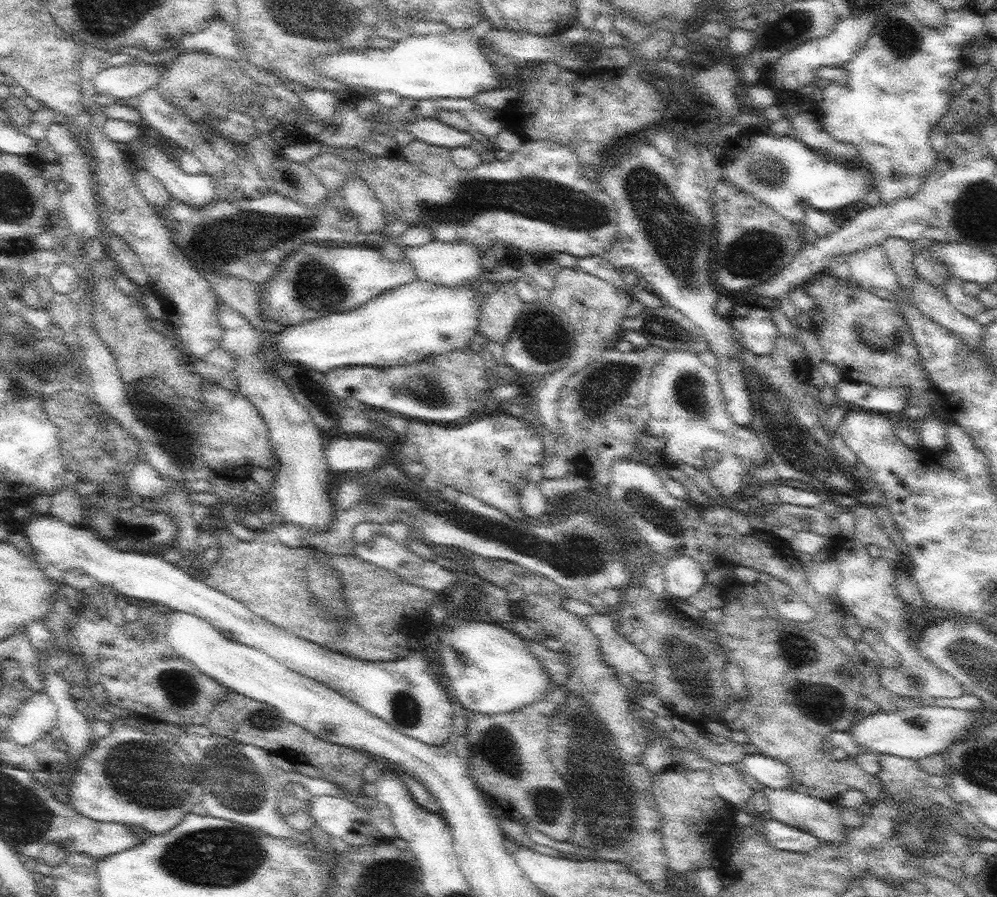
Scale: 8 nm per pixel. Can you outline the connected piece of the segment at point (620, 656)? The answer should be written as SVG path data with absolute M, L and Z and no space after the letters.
M596 613L584 617L588 627L594 631L594 635L600 639L600 649L604 655L604 661L617 671L650 672L653 665L648 655L636 648L618 630L618 620L612 620L608 613Z

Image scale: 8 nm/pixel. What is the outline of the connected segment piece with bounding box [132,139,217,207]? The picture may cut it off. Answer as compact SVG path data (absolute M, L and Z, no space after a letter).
M142 139L135 143L132 156L168 188L174 199L190 207L204 207L217 198L213 180L204 174L186 174L155 141Z

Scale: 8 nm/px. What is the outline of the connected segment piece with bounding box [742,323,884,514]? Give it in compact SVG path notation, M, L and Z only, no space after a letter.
M794 323L794 336L779 335L772 354L758 356L748 348L742 348L742 362L746 364L746 384L752 400L751 428L756 430L764 449L769 453L769 460L776 466L779 479L800 480L810 484L824 502L838 502L844 513L853 513L860 506L873 507L884 504L883 493L878 484L872 479L865 479L862 473L849 463L833 448L831 431L826 431L818 418L818 404L807 391L814 378L814 364L808 358L804 346L798 336L798 323Z

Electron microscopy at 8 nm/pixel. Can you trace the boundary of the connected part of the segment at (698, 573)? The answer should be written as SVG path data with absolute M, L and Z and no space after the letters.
M678 554L665 565L663 573L666 584L670 594L674 594L676 598L690 599L702 586L705 586L706 574L695 561L692 560L692 556Z

